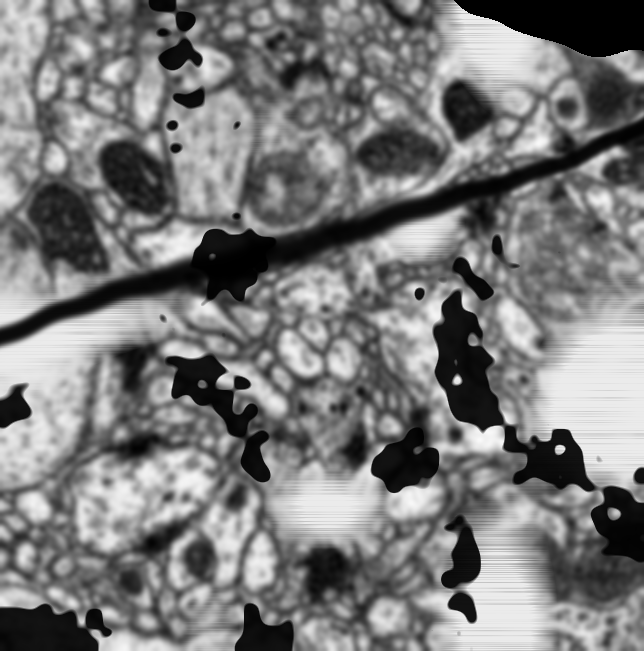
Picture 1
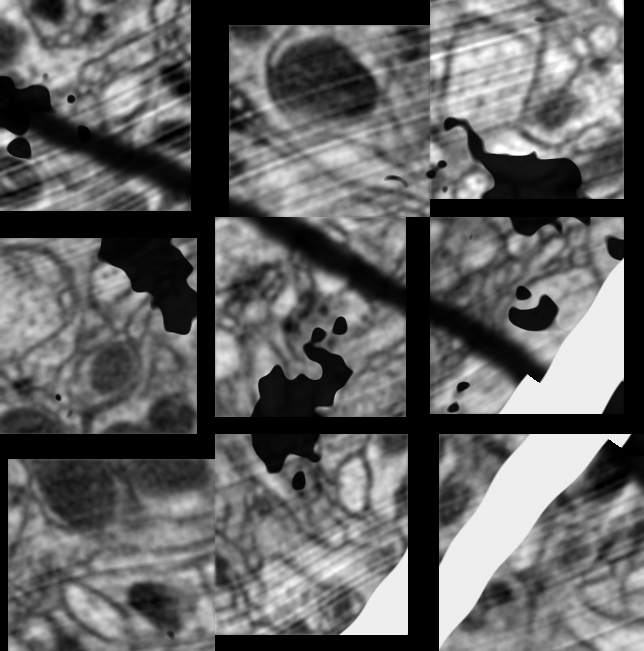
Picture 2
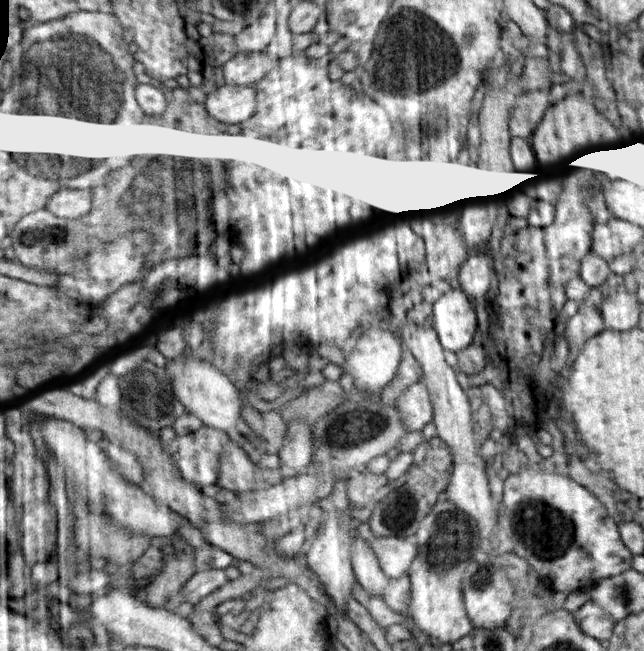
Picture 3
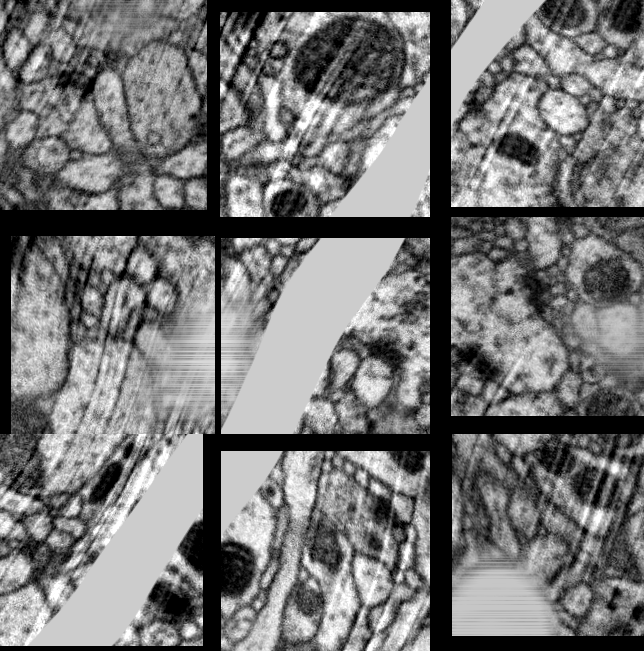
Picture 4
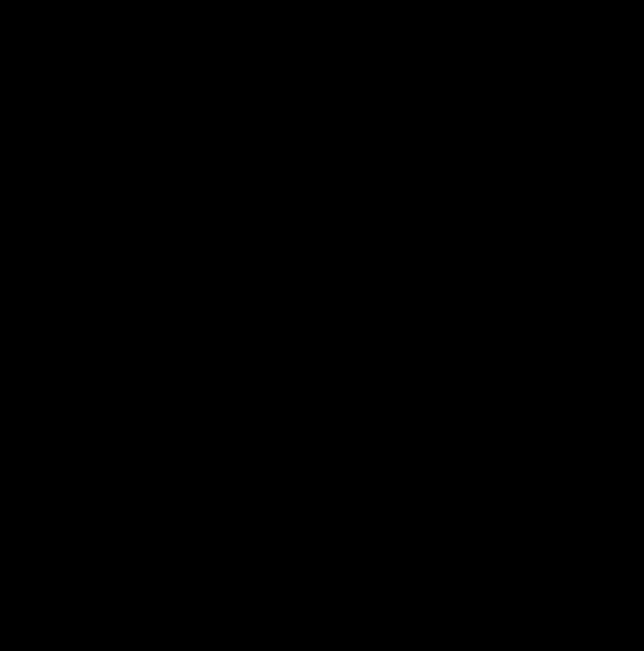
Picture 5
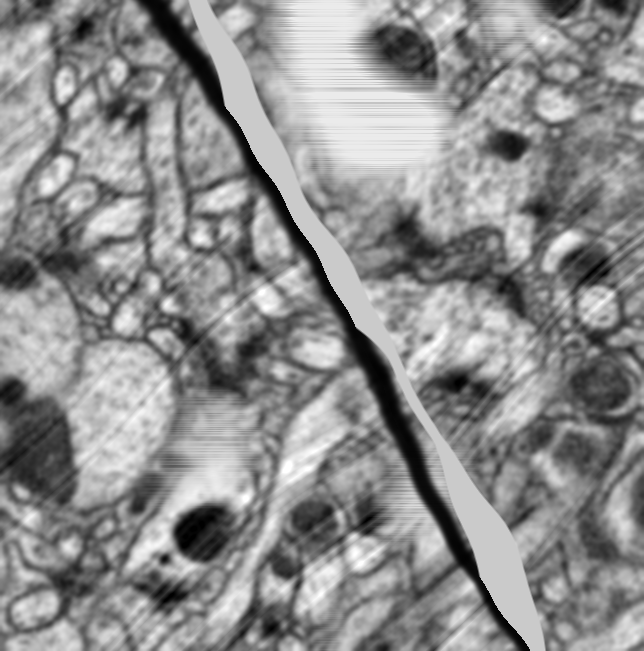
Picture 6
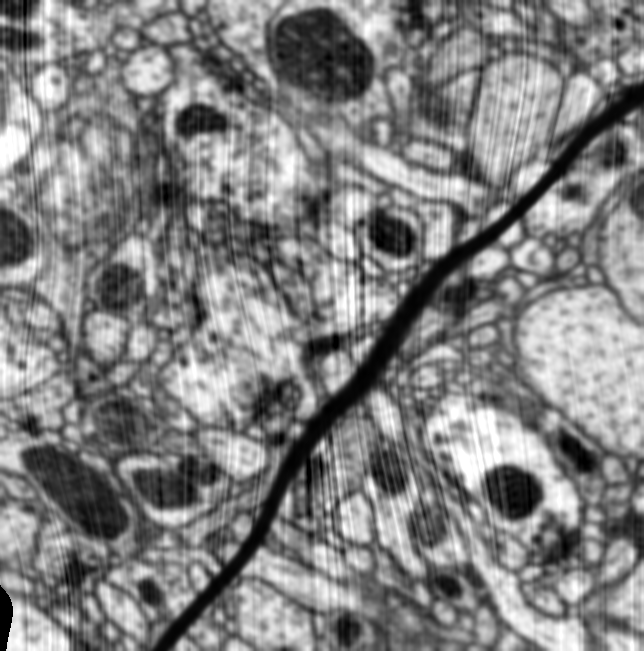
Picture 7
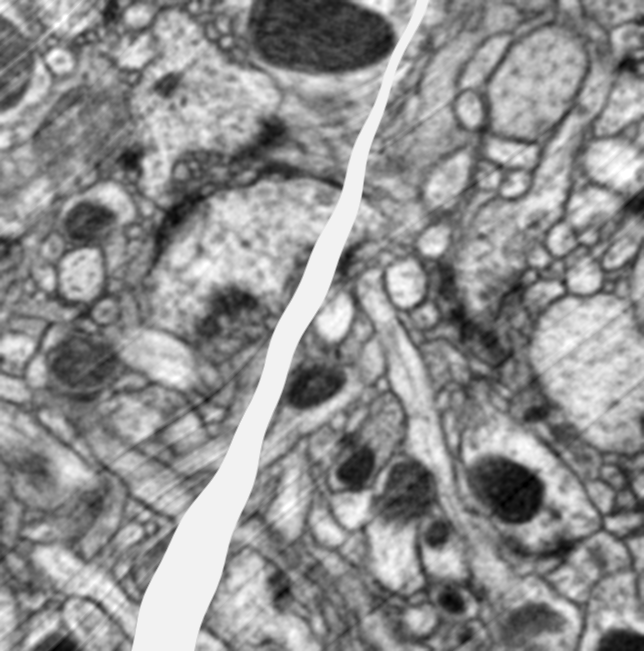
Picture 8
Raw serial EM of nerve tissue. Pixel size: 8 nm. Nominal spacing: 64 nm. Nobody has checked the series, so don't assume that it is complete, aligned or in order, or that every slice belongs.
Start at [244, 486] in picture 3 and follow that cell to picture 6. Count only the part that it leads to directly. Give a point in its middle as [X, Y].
[507, 487]

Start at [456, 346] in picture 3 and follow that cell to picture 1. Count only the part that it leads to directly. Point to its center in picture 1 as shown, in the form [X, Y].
[304, 362]

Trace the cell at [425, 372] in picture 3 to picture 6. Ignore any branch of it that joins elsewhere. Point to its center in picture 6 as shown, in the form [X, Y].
[318, 429]

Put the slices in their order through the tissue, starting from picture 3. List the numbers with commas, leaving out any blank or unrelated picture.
3, 8, 6, 4, 7, 2, 1

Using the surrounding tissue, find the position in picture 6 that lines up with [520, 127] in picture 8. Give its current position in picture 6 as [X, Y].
[219, 169]

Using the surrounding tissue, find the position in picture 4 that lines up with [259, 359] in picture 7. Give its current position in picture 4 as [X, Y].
[475, 327]

